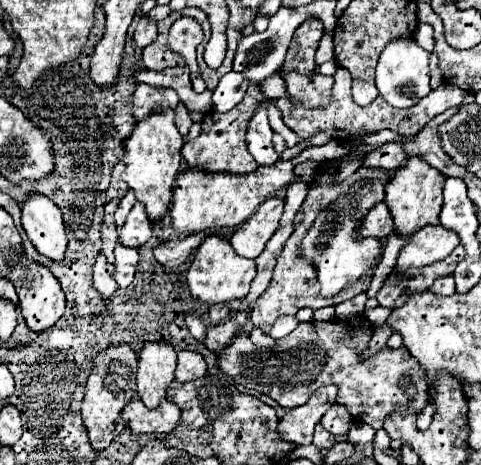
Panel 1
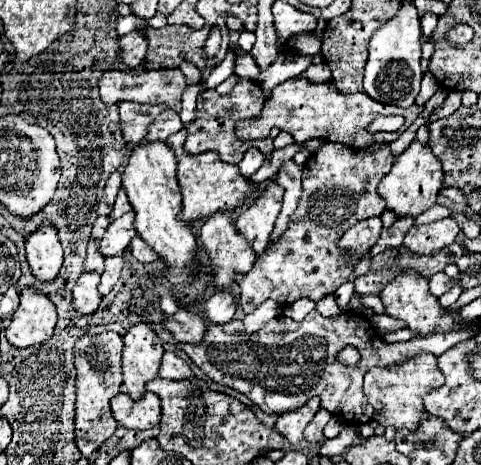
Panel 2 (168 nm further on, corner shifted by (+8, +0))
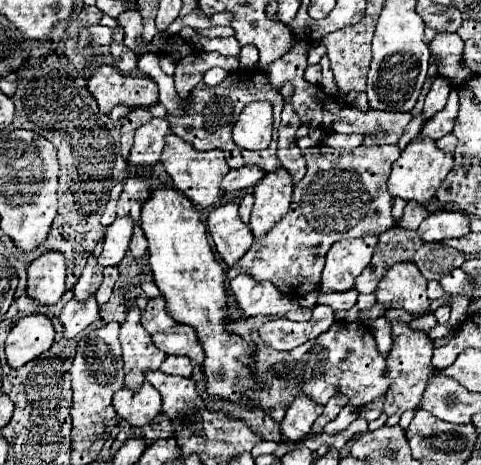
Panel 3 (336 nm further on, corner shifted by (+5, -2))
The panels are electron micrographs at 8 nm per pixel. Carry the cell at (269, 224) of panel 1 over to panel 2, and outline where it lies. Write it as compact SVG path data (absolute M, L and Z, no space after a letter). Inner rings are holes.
M270 182L266 190L248 208L244 208L234 222L236 232L250 244L256 256L262 256L268 246L268 236L282 206L282 194L284 190L280 190L276 182Z

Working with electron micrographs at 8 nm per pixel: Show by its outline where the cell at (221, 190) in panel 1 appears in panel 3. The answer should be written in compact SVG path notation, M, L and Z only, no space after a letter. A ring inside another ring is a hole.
M175 134L165 136L165 148L161 154L161 162L165 166L165 172L171 176L173 184L177 190L181 190L195 206L209 208L221 200L221 190L219 184L223 176L229 172L229 166L225 162L225 154L221 150L209 150L209 152L199 152L185 140L181 140Z

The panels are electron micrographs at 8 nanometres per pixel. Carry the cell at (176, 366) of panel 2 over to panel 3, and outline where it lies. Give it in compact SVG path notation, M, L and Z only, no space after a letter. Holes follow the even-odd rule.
M167 356L159 370L165 374L175 374L175 376L191 376L193 364L191 360L187 360L187 356Z

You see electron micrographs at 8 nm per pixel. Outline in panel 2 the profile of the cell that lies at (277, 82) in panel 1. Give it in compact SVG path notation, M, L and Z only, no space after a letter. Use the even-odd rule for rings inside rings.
M240 54L240 58L236 58L234 72L240 78L248 78L252 82L260 80L260 68L256 68L256 62L254 62L254 58L250 54Z

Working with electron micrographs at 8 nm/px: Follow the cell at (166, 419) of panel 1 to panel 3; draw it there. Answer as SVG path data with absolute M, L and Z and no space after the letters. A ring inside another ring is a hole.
M145 382L139 392L131 392L127 388L117 390L113 406L131 426L145 426L161 412L161 396L149 382Z

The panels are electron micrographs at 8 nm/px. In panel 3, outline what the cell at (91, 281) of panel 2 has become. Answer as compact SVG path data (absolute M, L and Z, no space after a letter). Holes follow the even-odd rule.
M93 296L91 300L87 300L87 304L77 304L77 300L69 300L59 314L59 322L65 328L65 338L67 340L75 338L97 318L97 314L99 314L99 308Z

